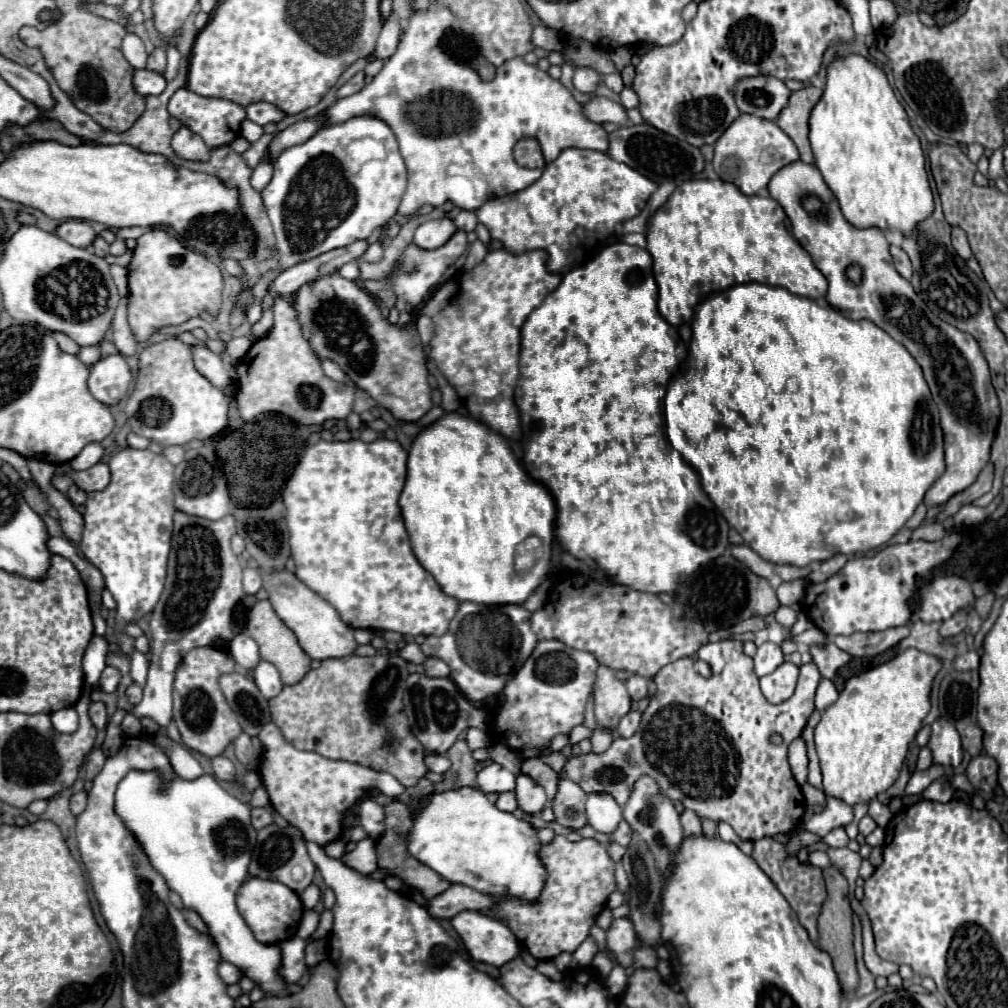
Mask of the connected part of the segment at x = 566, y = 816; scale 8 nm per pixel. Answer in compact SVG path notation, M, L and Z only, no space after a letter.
M561 779L557 795L553 797L555 821L571 829L581 829L587 823L585 801L587 801L587 793L577 783L571 783L569 779Z

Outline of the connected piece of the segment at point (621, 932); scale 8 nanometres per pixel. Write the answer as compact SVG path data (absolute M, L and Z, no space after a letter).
M627 917L615 919L611 927L607 929L607 943L605 949L615 957L617 965L629 967L633 965L633 949L635 949L635 929L631 927L631 921Z

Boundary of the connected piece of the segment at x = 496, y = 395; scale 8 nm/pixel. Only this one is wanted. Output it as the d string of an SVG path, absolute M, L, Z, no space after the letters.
M505 249L489 251L479 267L461 273L457 279L443 283L431 299L425 301L421 309L423 315L429 315L435 323L435 335L431 339L431 357L437 363L443 377L455 387L463 405L477 421L489 425L497 433L503 433L511 439L521 439L519 409L513 401L513 391L519 377L519 349L521 349L521 325L527 315L543 303L543 299L559 285L561 275L547 273L547 253L545 251L527 251L523 255L513 255Z

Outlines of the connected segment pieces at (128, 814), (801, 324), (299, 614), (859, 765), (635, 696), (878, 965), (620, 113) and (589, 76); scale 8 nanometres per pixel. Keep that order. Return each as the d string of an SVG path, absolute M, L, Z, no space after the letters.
M131 769L117 785L115 813L135 835L149 863L163 875L169 889L181 897L187 909L201 915L223 961L239 967L243 975L253 979L267 995L285 997L287 983L279 975L279 945L257 941L235 907L235 895L239 885L247 879L247 867L257 837L251 825L249 805L229 795L213 775L201 775L193 781L175 777L161 791L161 773L157 769Z
M743 283L743 285L733 285L733 287L729 287L725 291L719 291L719 293L711 293L701 303L697 303L693 323L691 323L691 331L693 331L693 337L691 337L691 345L689 345L689 357L683 363L683 367L677 371L677 375L671 379L671 383L667 385L667 393L665 393L665 401L663 401L667 437L669 437L671 445L683 455L683 459L689 461L691 467L699 473L705 493L715 503L715 507L721 511L721 515L727 519L727 523L731 527L735 527L741 533L741 537L745 539L745 543L753 551L757 551L763 559L767 559L771 563L777 563L777 565L787 563L787 565L795 565L795 567L805 567L811 561L825 561L825 559L829 559L837 553L855 555L855 553L865 553L869 549L875 549L875 547L887 543L905 525L905 521L913 515L917 505L923 501L923 495L931 487L931 483L935 483L935 479L939 479L939 475L943 475L943 433L941 433L941 425L939 425L939 409L937 409L937 405L931 397L931 391L929 391L927 383L925 383L923 371L921 371L919 363L911 357L911 353L901 343L897 343L891 335L887 335L883 329L879 329L869 319L861 319L861 321L847 319L839 311L835 311L833 307L821 307L813 299L793 295L783 287L769 287L769 285L763 285L763 283Z
M287 569L273 571L263 575L263 589L269 593L269 601L279 615L279 619L295 633L299 639L299 645L311 659L331 659L331 657L343 657L351 655L357 647L357 641L353 637L353 629L347 627L337 611L319 595L315 595L305 583L301 583L293 573Z
M909 647L891 661L877 665L857 677L851 677L845 683L845 689L839 693L839 699L823 711L823 717L815 727L815 745L823 775L823 791L827 797L835 797L841 801L845 799L845 803L853 807L857 803L869 803L895 783L903 767L909 743L915 739L921 721L931 709L929 691L933 677L939 669L941 661L937 657Z
M631 675L625 681L625 685L627 685L627 691L629 691L633 701L639 701L639 699L643 699L647 695L647 679L641 677L641 675Z
M853 899L853 901L851 901L851 907L853 907L853 911L859 915L859 919L861 919L861 923L863 923L863 947L865 947L865 965L867 965L867 969L869 969L875 977L877 977L877 975L889 977L891 973L897 973L897 969L899 969L897 963L885 961L885 959L881 959L881 957L875 953L871 923L869 923L869 917L867 917L867 913L863 911L861 903L859 903L857 899Z
M593 97L589 103L585 103L583 111L595 123L605 123L605 121L611 121L617 125L627 123L627 109L621 103L611 101L607 97Z
M575 67L573 85L575 85L577 91L581 91L581 93L595 93L599 81L601 81L601 75L597 71L587 69L587 67Z

